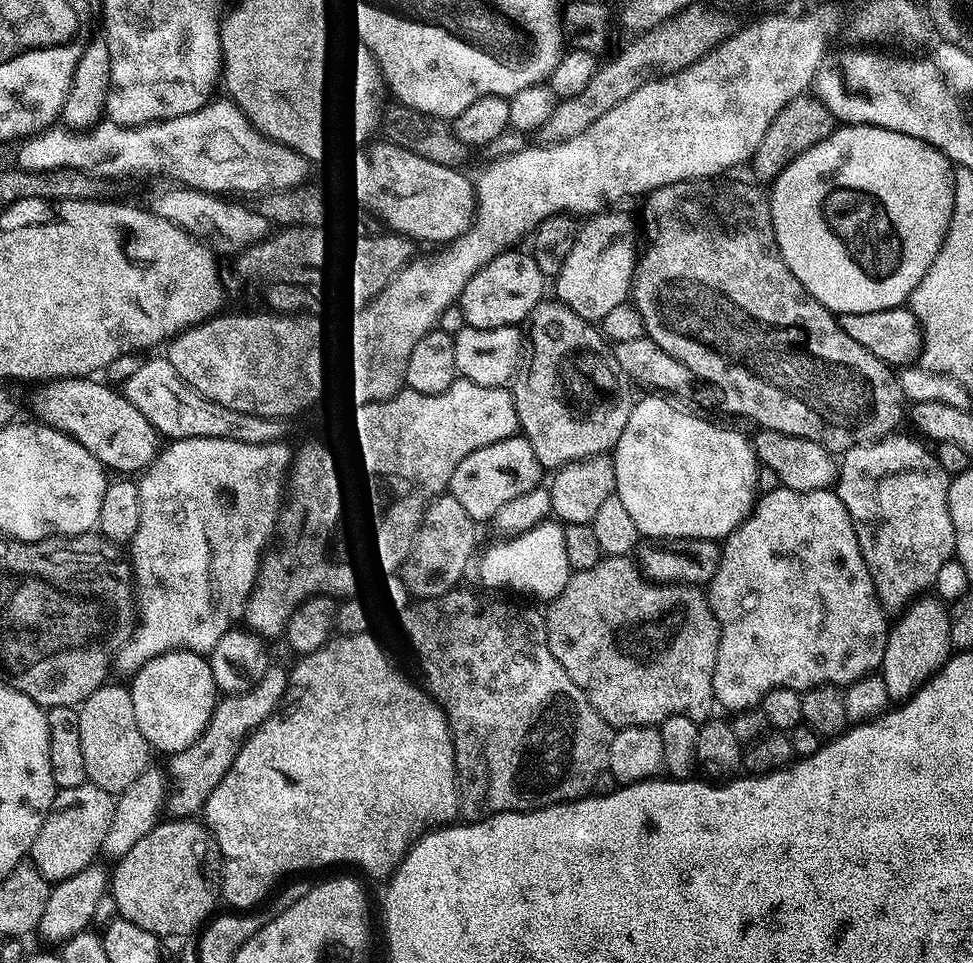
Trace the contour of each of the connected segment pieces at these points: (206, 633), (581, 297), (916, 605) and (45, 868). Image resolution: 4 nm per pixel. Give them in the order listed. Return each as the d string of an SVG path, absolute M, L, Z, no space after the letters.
M186 438L185 440L171 441L167 446L169 448L161 447L159 449L156 459L144 469L138 480L140 513L136 529L127 547L129 547L129 554L132 555L130 576L132 580L136 579L136 586L134 582L134 612L136 608L137 614L140 615L140 621L137 622L132 637L128 641L125 639L118 648L118 660L120 656L128 674L135 674L147 660L153 660L155 656L161 656L167 652L178 652L181 649L201 654L211 652L212 647L218 643L218 638L222 638L222 634L226 634L233 627L232 619L235 616L237 619L241 613L243 603L251 591L258 571L256 540L252 537L252 527L255 526L256 515L260 512L260 499L264 496L264 475L267 474L268 463L272 460L272 456L268 452L271 451L262 444L243 444L226 438Z
M616 212L613 216L609 214L596 214L591 217L592 220L587 225L586 223L581 227L580 233L576 236L576 242L572 247L572 253L562 261L560 273L556 276L556 292L554 292L555 299L563 301L575 310L584 320L599 322L603 320L606 314L610 314L610 310L614 310L614 306L625 303L629 299L630 293L634 287L634 277L638 271L638 252L636 256L636 228L632 224L628 224L628 220L622 213Z
M920 598L909 604L899 613L897 620L900 621L896 625L893 623L887 633L884 660L880 663L879 671L886 682L889 701L909 700L953 655L949 609L939 599L928 599Z
M82 783L73 788L62 788L57 791L54 802L42 822L42 830L38 830L38 838L34 838L30 863L49 882L62 881L78 874L87 868L93 867L92 860L101 855L100 847L106 835L107 827L110 826L112 815L115 812L116 801L113 793L102 790L90 783Z

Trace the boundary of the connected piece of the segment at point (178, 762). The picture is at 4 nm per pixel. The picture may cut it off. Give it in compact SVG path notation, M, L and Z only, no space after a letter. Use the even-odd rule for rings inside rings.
M269 666L262 674L262 678L257 680L250 690L240 692L237 696L225 695L217 699L216 708L208 723L210 735L198 737L186 750L171 753L167 757L164 810L165 813L168 812L166 814L169 817L192 818L203 809L214 787L218 786L218 782L222 782L234 758L238 758L238 750L242 750L250 733L280 704L288 685L288 673L287 667Z

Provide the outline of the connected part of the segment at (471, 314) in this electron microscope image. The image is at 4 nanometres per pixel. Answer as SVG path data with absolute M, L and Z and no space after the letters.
M509 250L496 256L464 288L458 308L464 311L464 322L472 328L510 328L520 326L545 299L544 272L532 256L521 250Z

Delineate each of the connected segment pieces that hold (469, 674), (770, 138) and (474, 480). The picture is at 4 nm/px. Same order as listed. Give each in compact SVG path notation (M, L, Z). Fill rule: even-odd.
M458 590L458 598L454 604L458 614L462 616L462 622L454 626L460 630L462 640L466 642L466 648L456 650L456 660L452 662L452 672L427 672L422 677L423 687L429 696L439 704L444 717L448 720L448 729L452 735L452 745L456 751L456 793L460 795L459 815L465 821L485 820L488 816L496 816L499 812L537 812L539 808L548 808L552 804L567 804L569 800L582 800L596 787L598 774L608 771L608 759L610 758L610 742L614 735L612 725L594 710L590 698L562 670L562 662L550 654L548 635L546 634L546 622L544 612L536 608L519 608L516 604L483 604L474 593L468 590Z
M801 94L786 102L786 106L782 106L774 122L770 122L770 130L766 130L758 150L752 156L750 167L756 171L755 179L775 181L776 177L782 174L785 166L794 162L794 158L798 158L806 150L825 140L831 132L836 131L837 127L836 117L830 114L828 107L821 100L816 99L815 95Z
M517 434L494 442L490 446L482 446L482 450L474 450L474 454L466 454L452 475L450 485L451 497L463 505L469 517L477 522L491 521L518 494L526 494L531 488L541 483L542 465L534 446L528 437Z

